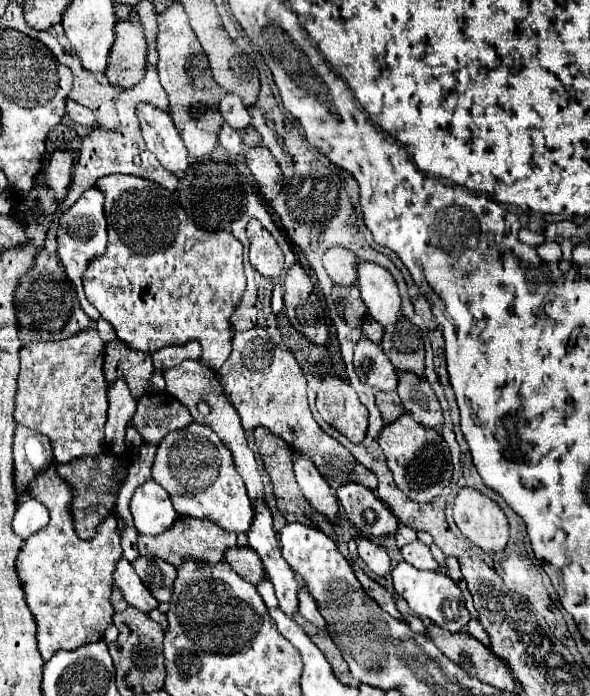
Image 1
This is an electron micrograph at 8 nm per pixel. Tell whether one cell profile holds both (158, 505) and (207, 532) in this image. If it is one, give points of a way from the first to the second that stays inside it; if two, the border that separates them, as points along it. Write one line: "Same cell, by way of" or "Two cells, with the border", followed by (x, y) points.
Two cells, with the border (140, 534), (148, 536), (160, 535), (161, 533), (168, 531), (180, 519), (180, 516)

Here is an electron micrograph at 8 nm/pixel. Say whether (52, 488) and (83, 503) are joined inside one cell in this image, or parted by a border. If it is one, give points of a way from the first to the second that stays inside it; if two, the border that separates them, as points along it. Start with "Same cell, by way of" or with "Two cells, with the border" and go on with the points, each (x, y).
Two cells, with the border (56, 464), (55, 471), (58, 478), (68, 482), (69, 487), (71, 487), (72, 505), (70, 506), (70, 512), (75, 530)

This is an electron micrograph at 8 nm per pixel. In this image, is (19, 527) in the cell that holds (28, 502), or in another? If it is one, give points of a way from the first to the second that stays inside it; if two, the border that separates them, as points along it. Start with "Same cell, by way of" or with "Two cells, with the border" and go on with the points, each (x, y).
Same cell, by way of (26, 515)

